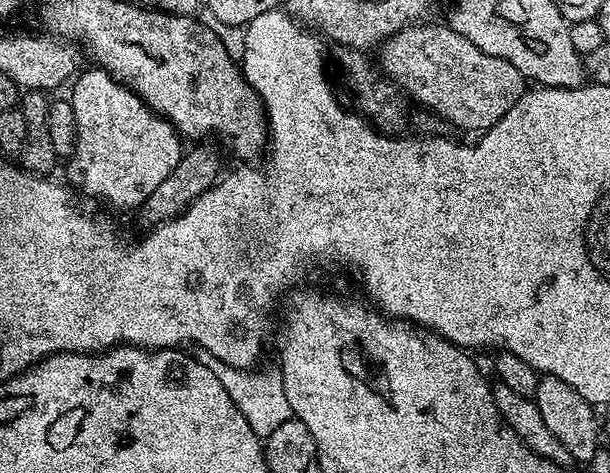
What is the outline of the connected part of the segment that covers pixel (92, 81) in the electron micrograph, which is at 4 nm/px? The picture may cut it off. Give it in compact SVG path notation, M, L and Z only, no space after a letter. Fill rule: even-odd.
M91 67L83 71L73 81L74 89L68 93L72 110L76 114L76 146L68 158L70 164L66 172L70 175L71 185L79 184L95 201L107 200L114 208L137 209L176 170L184 151L183 137L165 118L155 114L131 88L123 86L119 80L113 80L100 67Z

